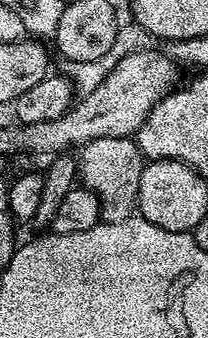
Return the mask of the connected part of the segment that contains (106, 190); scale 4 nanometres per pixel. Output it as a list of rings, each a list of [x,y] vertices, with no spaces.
[[[99,138],[84,145],[77,158],[77,174],[80,183],[100,201],[100,219],[104,223],[130,219],[139,197],[140,178],[145,157],[138,143],[131,138]]]

